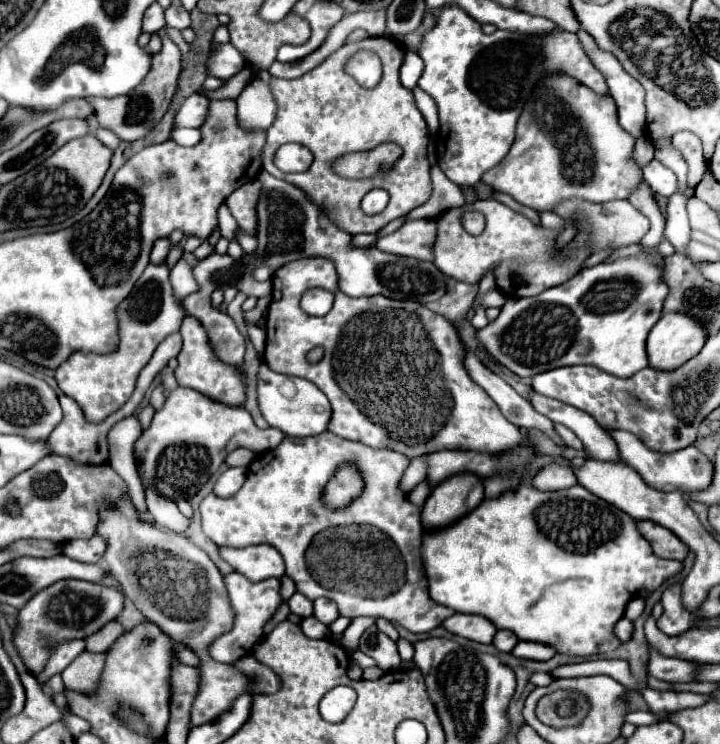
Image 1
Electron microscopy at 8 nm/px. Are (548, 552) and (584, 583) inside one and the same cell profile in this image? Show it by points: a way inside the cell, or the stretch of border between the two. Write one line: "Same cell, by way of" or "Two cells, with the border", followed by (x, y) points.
Same cell, by way of (597, 580), (592, 587)

